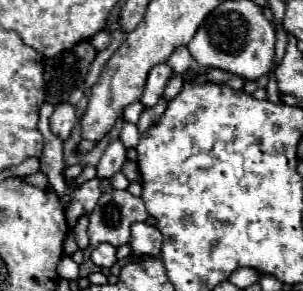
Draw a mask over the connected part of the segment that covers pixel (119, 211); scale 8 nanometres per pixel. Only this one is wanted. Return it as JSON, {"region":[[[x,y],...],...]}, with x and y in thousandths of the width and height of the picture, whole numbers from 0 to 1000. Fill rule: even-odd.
{"region":[[[422,653],[343,660],[323,680],[317,715],[290,742],[290,811],[304,845],[356,832],[403,845],[429,832],[429,777],[442,763],[488,756],[469,680],[436,674]]]}

